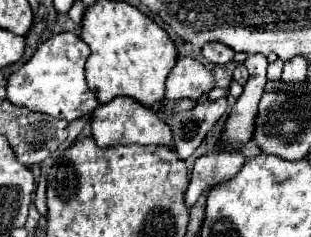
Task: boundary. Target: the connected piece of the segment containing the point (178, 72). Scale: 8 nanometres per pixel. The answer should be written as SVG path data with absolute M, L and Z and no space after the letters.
M180 57L166 79L166 99L194 99L214 89L214 75L200 61Z

